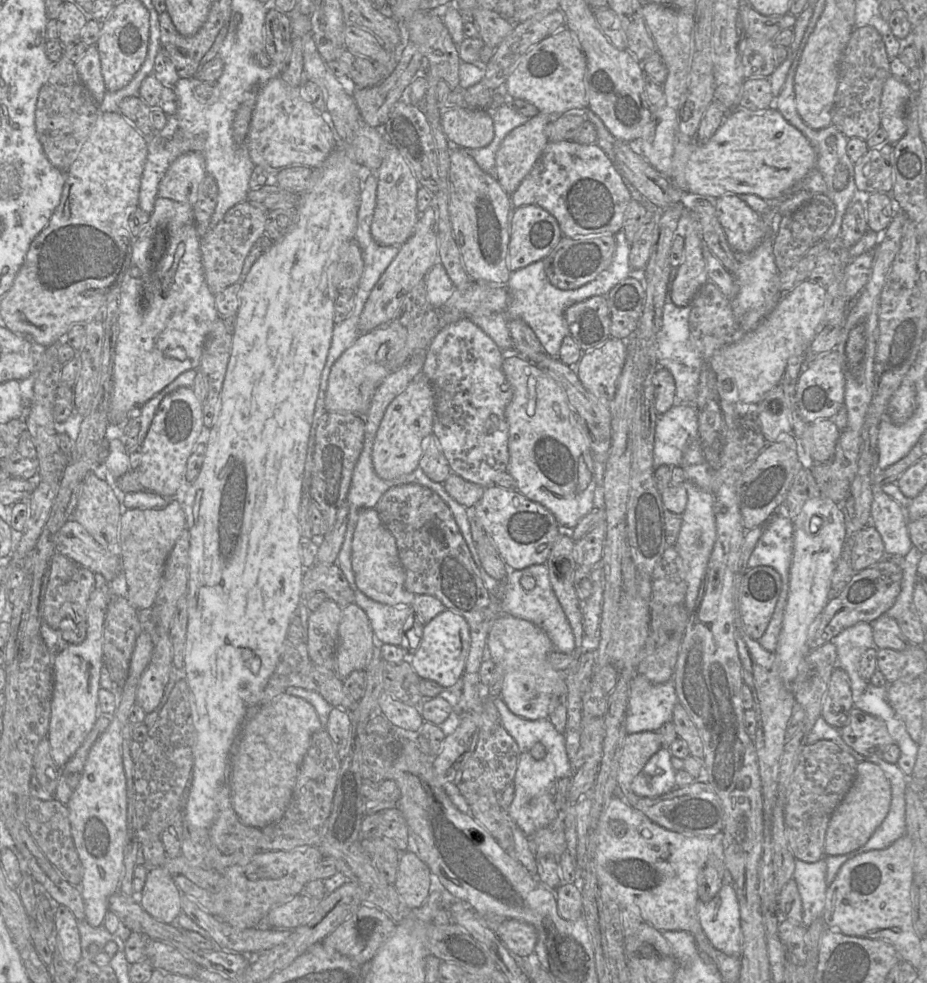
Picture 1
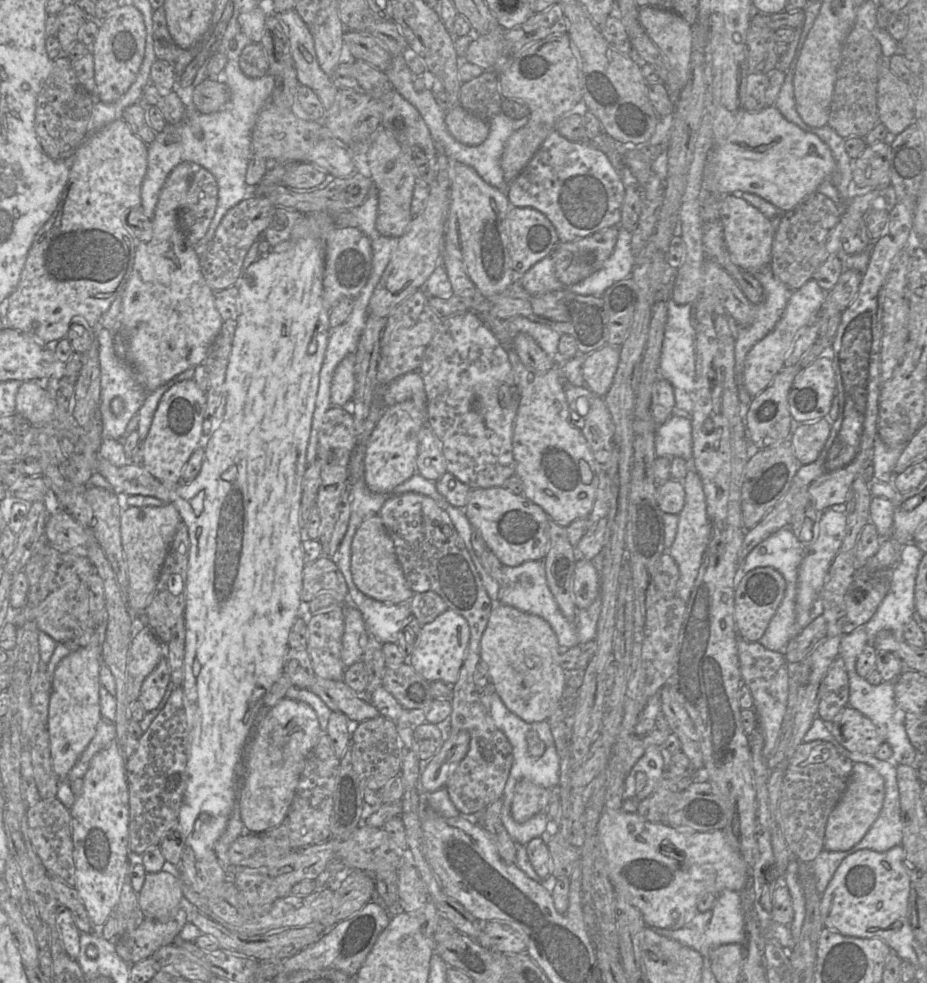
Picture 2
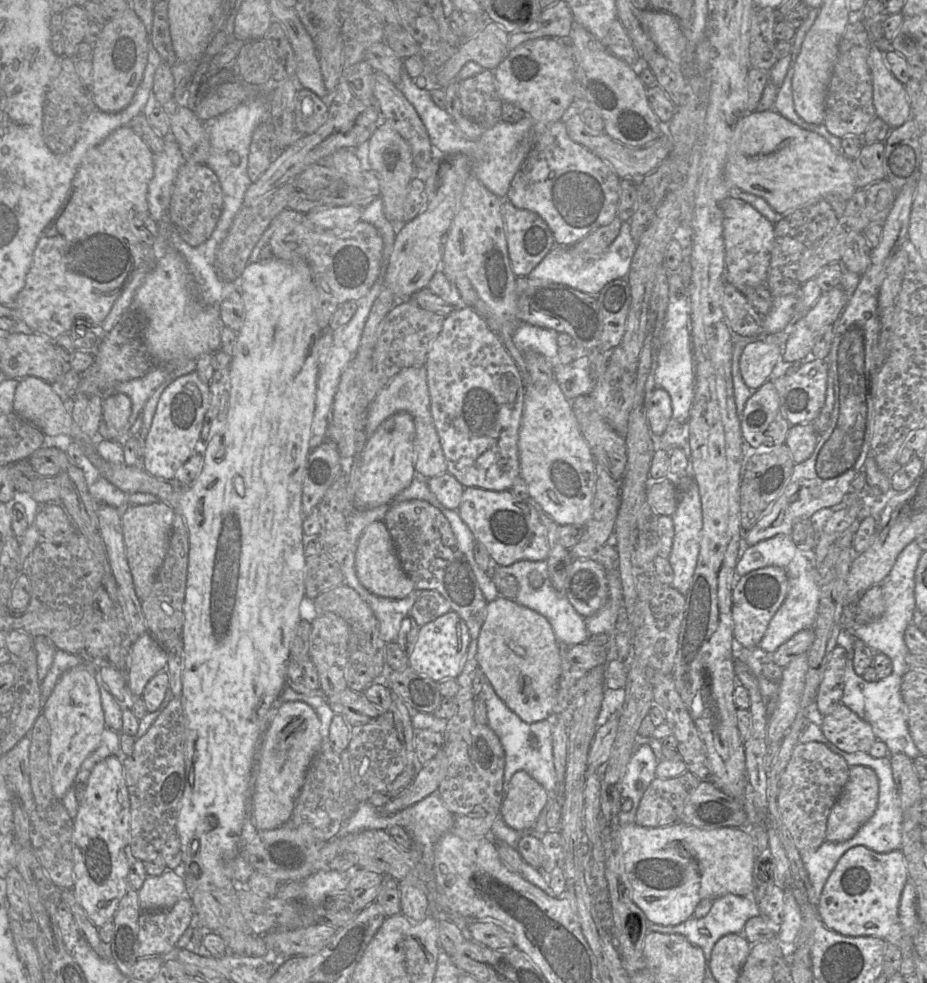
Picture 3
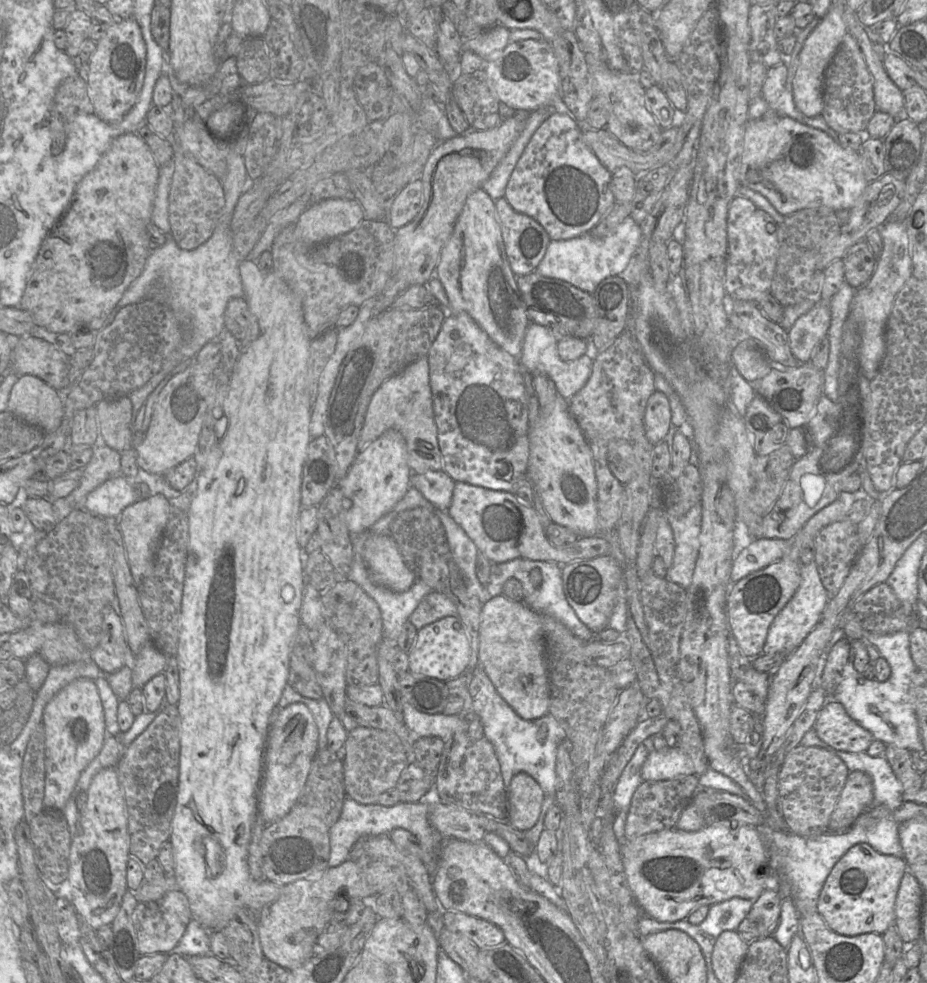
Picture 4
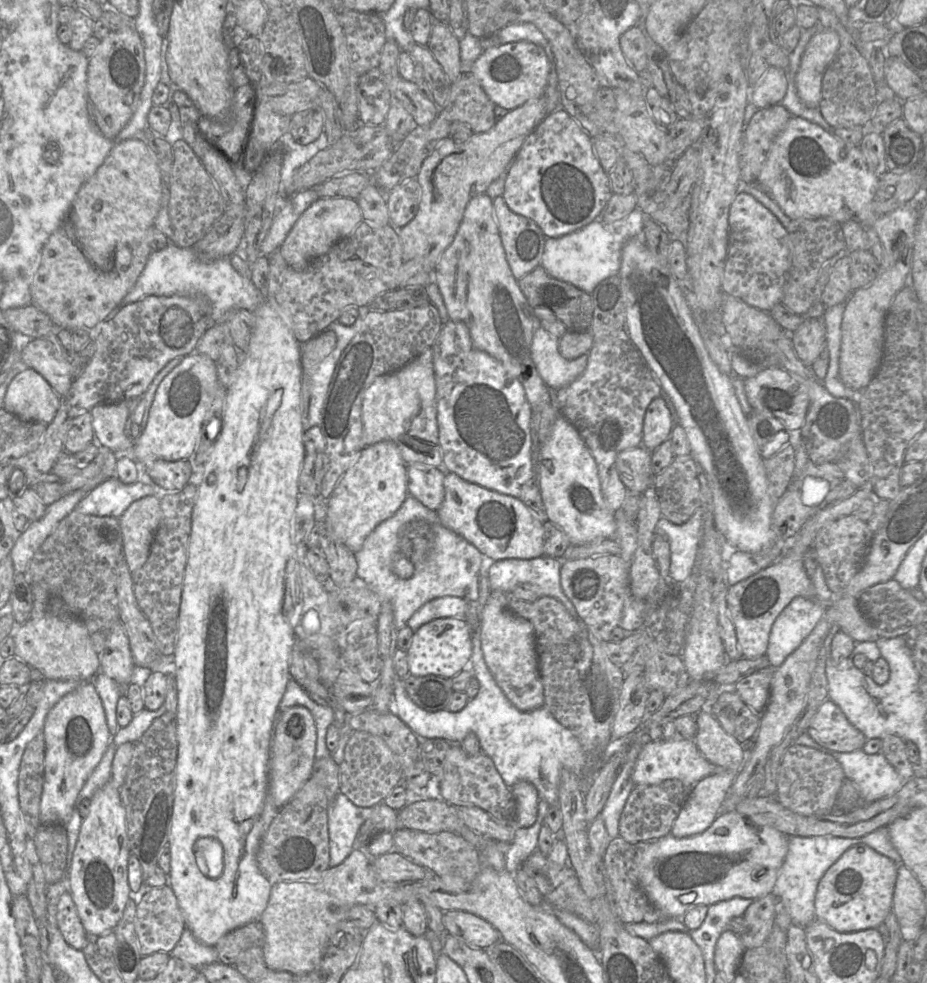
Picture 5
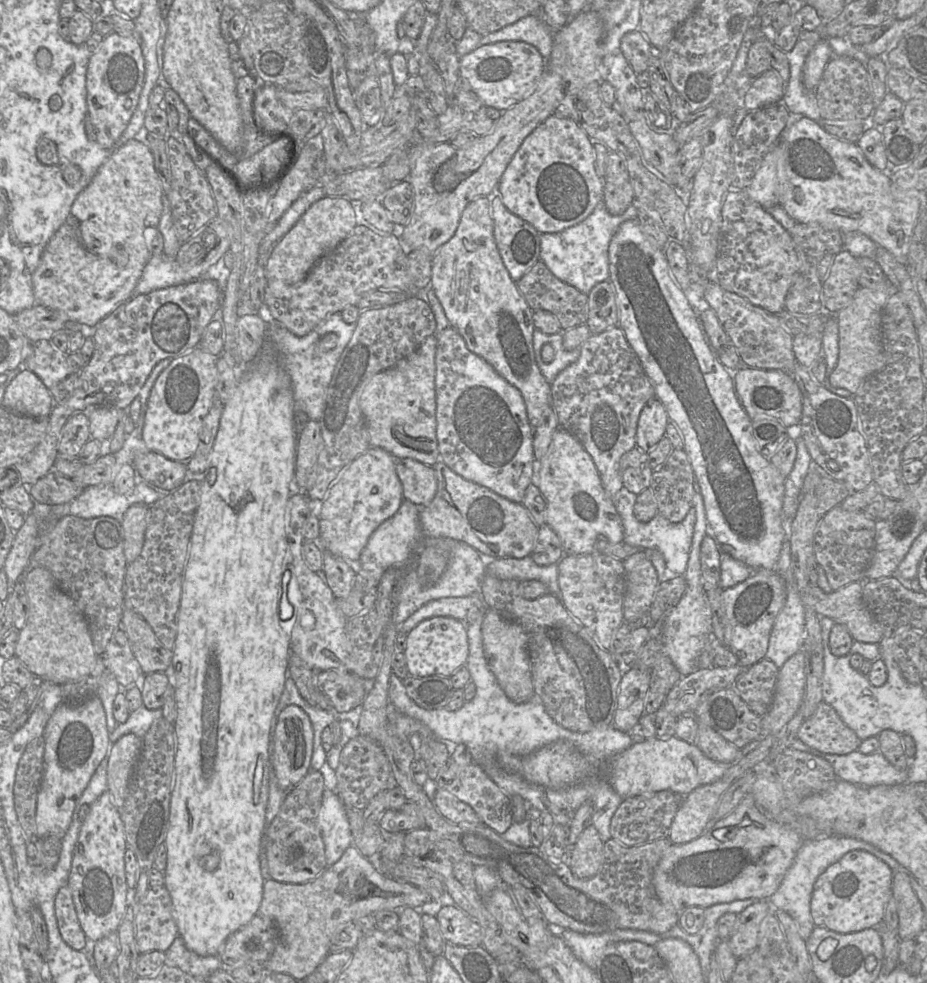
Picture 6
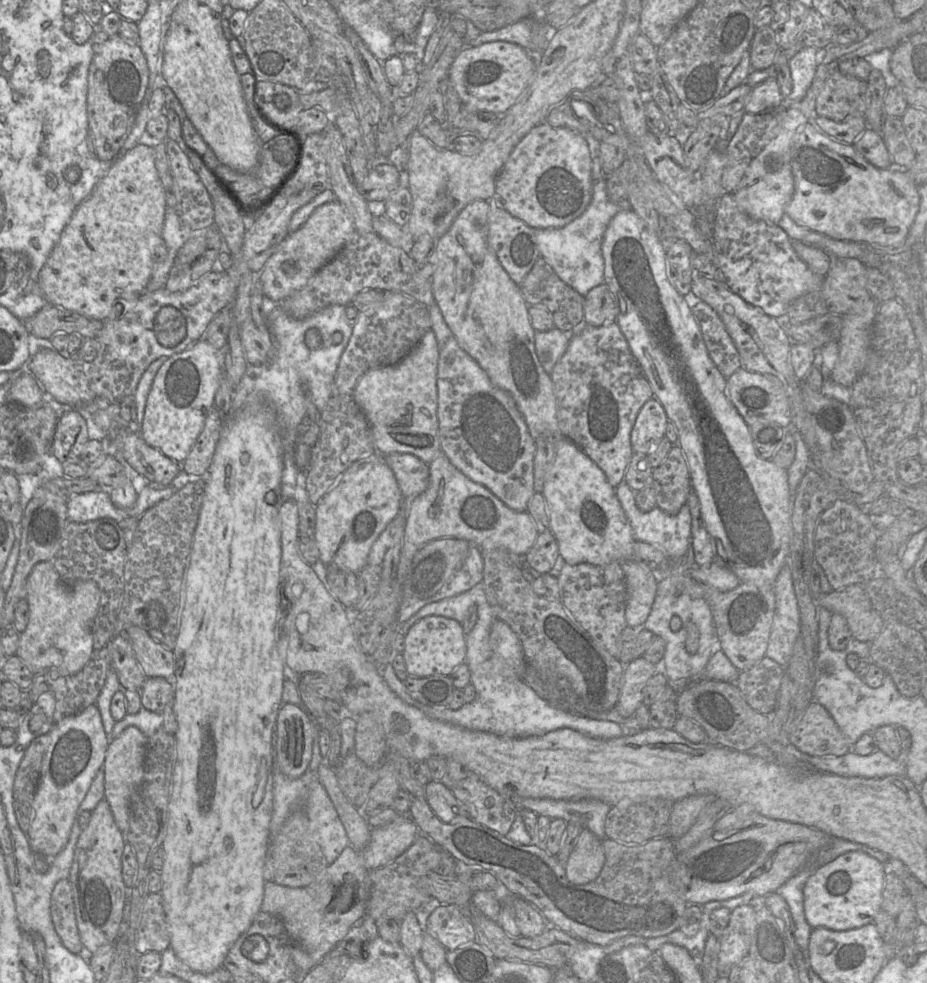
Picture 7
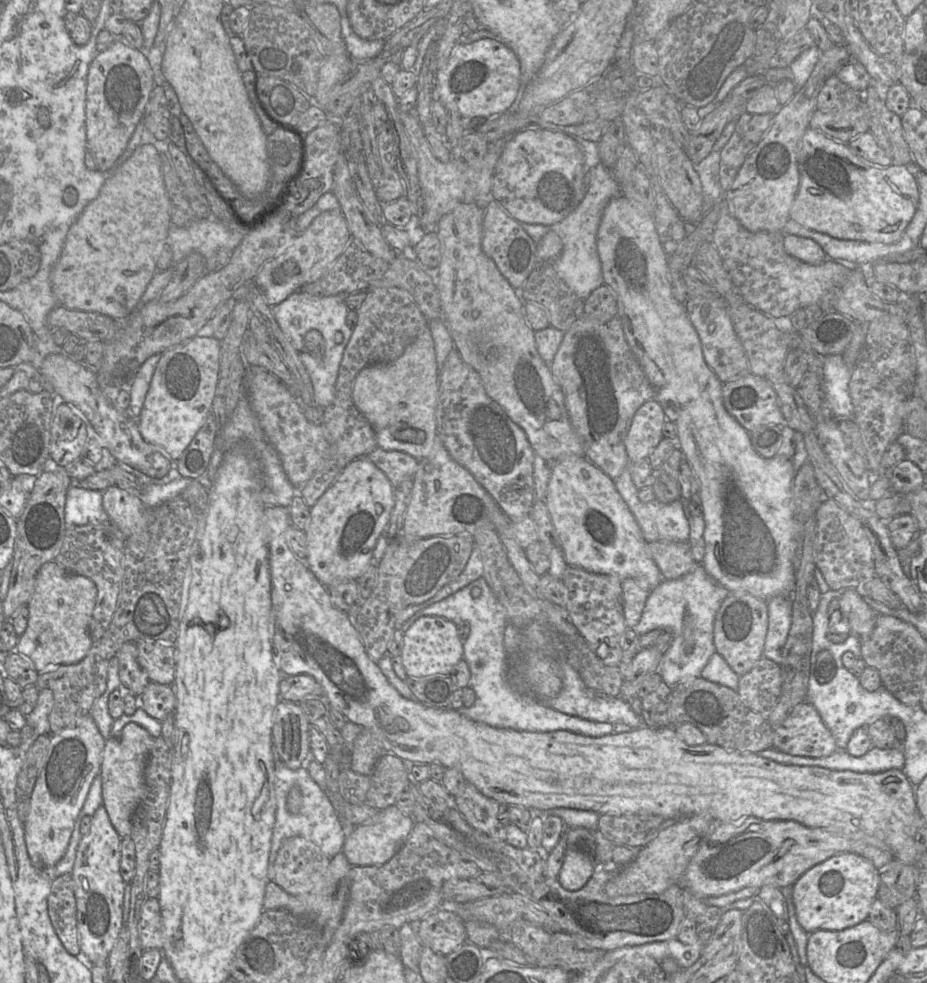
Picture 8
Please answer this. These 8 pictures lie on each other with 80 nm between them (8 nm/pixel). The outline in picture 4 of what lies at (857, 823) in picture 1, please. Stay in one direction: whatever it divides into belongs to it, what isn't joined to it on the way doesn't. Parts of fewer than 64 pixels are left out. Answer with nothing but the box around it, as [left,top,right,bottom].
[828,771,873,833]

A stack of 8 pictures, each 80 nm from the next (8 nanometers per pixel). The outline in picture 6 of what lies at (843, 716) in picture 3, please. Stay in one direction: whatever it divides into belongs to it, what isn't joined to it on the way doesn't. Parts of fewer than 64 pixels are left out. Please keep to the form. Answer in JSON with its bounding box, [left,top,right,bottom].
[797,702,862,755]

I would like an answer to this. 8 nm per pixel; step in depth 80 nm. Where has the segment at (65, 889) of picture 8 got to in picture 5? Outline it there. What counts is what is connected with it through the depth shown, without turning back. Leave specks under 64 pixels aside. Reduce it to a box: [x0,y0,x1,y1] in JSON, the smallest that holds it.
[56,892,88,950]

